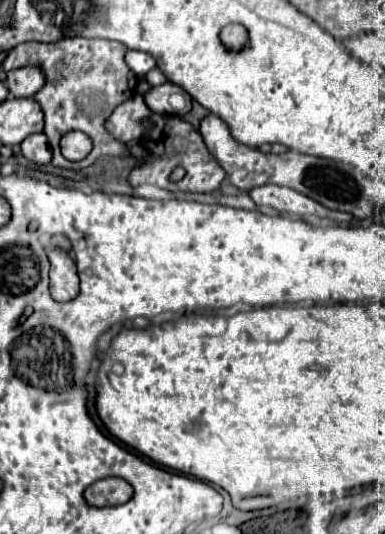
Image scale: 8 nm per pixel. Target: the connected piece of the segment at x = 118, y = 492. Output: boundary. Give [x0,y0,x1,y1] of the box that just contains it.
[84,477,132,507]

